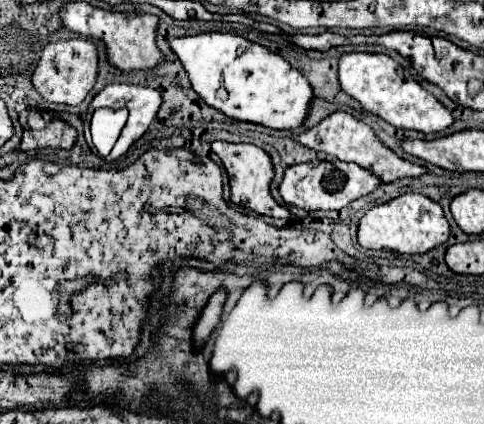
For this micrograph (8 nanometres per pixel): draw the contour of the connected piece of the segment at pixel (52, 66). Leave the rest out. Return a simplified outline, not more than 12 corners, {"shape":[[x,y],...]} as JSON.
{"shape":[[97,45],[43,47],[31,75],[49,103],[79,105],[95,87]]}

